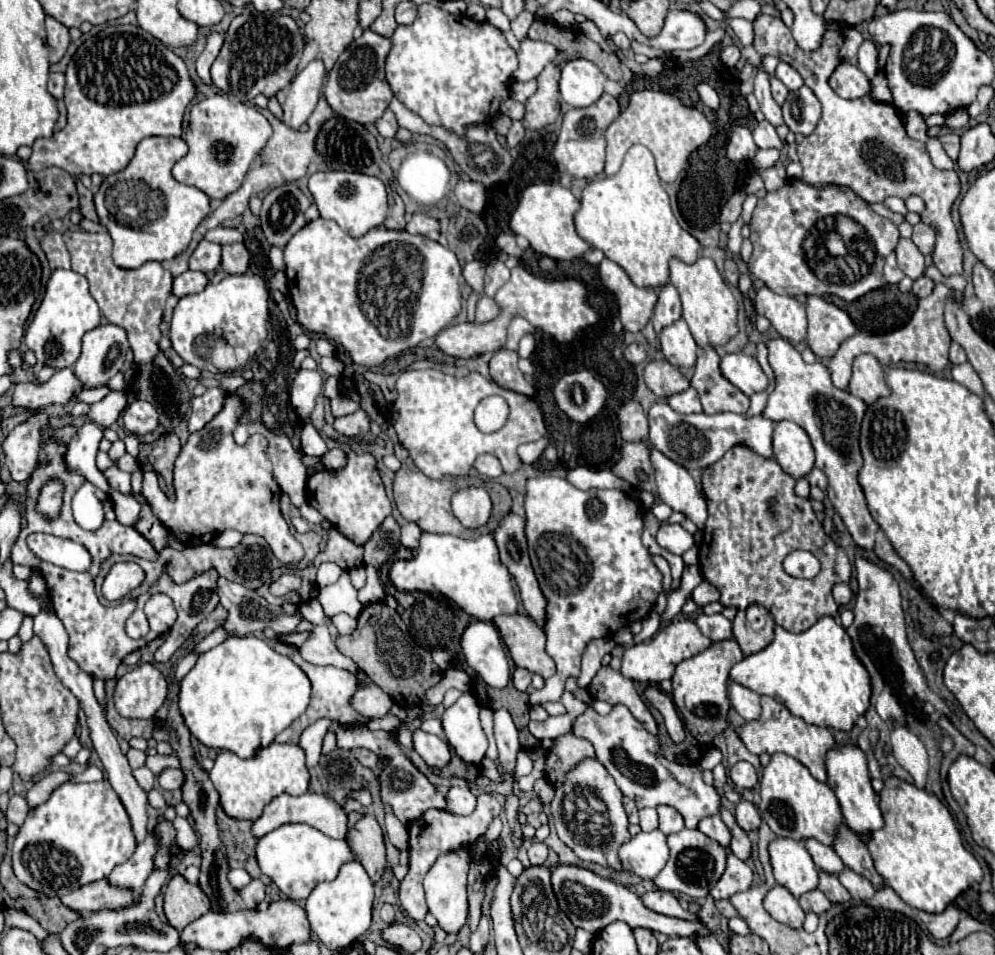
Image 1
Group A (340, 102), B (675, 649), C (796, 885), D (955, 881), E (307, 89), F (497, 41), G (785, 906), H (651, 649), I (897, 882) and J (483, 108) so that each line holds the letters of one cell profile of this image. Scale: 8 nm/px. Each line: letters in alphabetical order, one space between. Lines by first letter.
A
B H
C
D I
E
F J
G

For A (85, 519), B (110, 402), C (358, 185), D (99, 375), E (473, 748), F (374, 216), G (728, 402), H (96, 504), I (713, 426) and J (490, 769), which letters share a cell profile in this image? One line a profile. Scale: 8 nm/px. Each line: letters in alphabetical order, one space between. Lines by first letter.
A H
B
C F
D
E
G
I
J

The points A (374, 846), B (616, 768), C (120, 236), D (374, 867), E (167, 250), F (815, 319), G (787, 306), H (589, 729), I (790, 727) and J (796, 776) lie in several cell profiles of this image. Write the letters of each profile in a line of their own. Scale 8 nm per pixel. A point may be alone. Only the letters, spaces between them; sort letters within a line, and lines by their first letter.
A D
B H
C E
F
G
I
J

